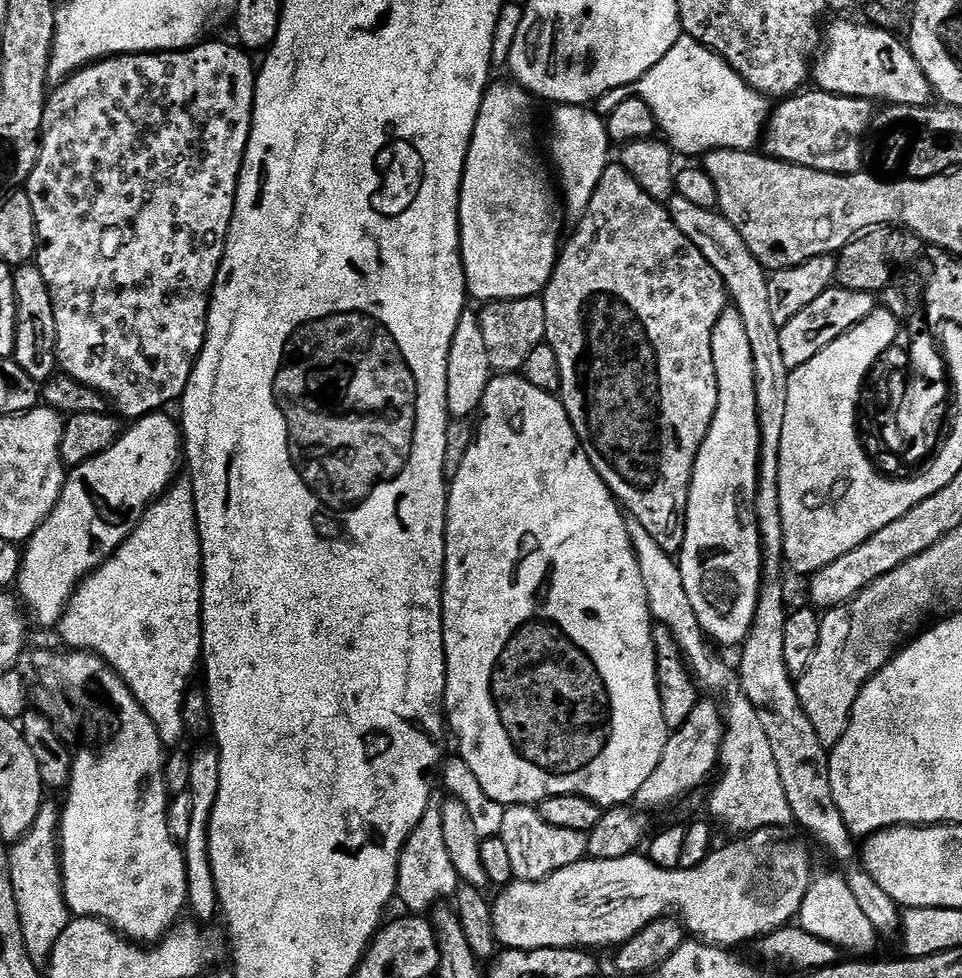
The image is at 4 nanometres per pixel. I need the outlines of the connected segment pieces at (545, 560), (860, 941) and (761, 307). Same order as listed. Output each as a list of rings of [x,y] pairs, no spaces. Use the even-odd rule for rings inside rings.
[[[496,374],[491,382],[486,386],[486,394],[480,403],[478,413],[479,420],[474,428],[472,445],[470,450],[466,450],[466,458],[458,466],[458,474],[451,477],[448,490],[448,517],[446,518],[446,530],[444,531],[444,541],[446,542],[446,558],[444,559],[444,657],[446,658],[446,690],[444,691],[443,711],[446,713],[446,724],[456,735],[456,740],[460,743],[458,755],[467,762],[470,770],[474,770],[474,778],[482,782],[482,790],[490,794],[498,803],[511,806],[513,804],[527,804],[529,806],[539,806],[546,798],[554,798],[562,794],[574,794],[582,798],[590,798],[590,802],[597,804],[601,810],[628,806],[635,801],[638,790],[642,790],[642,782],[654,774],[658,767],[658,762],[662,758],[662,750],[666,750],[666,742],[670,735],[670,729],[662,718],[662,698],[658,694],[658,682],[656,681],[656,651],[654,650],[654,638],[652,630],[654,621],[652,611],[648,605],[648,595],[646,586],[642,582],[642,570],[638,570],[638,558],[634,554],[634,546],[630,542],[628,533],[628,523],[625,513],[622,511],[617,499],[606,486],[606,482],[594,470],[590,458],[586,458],[586,450],[566,414],[564,404],[559,395],[538,390],[538,386],[530,386],[530,382],[525,380],[520,374]]]
[[[824,872],[821,876],[819,873],[813,879],[806,890],[806,898],[802,898],[798,924],[814,934],[814,938],[822,938],[845,953],[855,954],[860,958],[875,953],[872,951],[876,948],[877,930],[858,906],[858,901],[854,899],[854,890],[850,890],[847,879],[841,873],[840,876],[836,872]]]
[[[673,195],[666,204],[670,218],[694,246],[718,270],[718,274],[724,283],[724,289],[728,291],[731,307],[742,314],[742,322],[746,326],[746,339],[750,341],[750,354],[754,358],[754,398],[756,399],[756,413],[758,414],[758,430],[760,431],[760,465],[756,474],[756,521],[760,531],[760,551],[764,553],[764,574],[760,586],[758,598],[758,610],[754,614],[754,622],[750,634],[745,638],[740,652],[740,668],[738,664],[738,687],[741,692],[750,698],[750,706],[758,710],[758,719],[762,721],[762,730],[766,730],[766,738],[770,738],[770,746],[774,750],[774,762],[778,762],[778,775],[782,778],[782,790],[786,790],[786,802],[790,802],[792,819],[798,825],[806,828],[816,839],[828,847],[828,852],[840,864],[857,863],[858,846],[856,848],[853,834],[846,826],[838,806],[834,802],[834,790],[830,790],[830,770],[828,769],[829,753],[822,746],[814,726],[810,726],[810,718],[806,718],[806,710],[798,702],[794,676],[789,672],[786,658],[783,657],[785,649],[785,629],[789,618],[789,609],[784,609],[784,584],[780,581],[780,575],[786,572],[784,559],[784,523],[782,522],[782,506],[780,505],[780,447],[782,446],[782,425],[786,422],[786,394],[788,393],[788,373],[790,369],[782,358],[782,338],[780,337],[780,325],[774,322],[770,311],[770,286],[768,285],[769,273],[750,254],[750,246],[742,242],[742,234],[730,226],[730,222],[716,208],[703,208],[694,206],[687,198]]]

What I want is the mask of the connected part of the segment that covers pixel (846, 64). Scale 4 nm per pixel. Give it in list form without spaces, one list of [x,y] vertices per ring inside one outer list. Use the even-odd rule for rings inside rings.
[[[836,18],[832,25],[825,27],[822,32],[822,47],[818,52],[818,59],[811,65],[810,76],[815,87],[821,92],[833,92],[839,96],[862,98],[873,102],[883,102],[891,106],[923,106],[933,103],[934,93],[930,82],[922,74],[918,62],[914,58],[912,49],[903,39],[896,37],[895,31],[878,28],[874,24],[857,22],[852,18]]]

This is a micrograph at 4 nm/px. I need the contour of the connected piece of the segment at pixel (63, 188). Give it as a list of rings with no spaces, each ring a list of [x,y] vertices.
[[[204,43],[178,52],[109,56],[79,68],[68,79],[59,81],[53,92],[51,89],[44,106],[40,156],[26,181],[38,230],[34,263],[38,270],[42,270],[42,278],[46,278],[50,302],[54,306],[59,371],[90,386],[93,392],[99,392],[109,405],[113,404],[111,407],[121,417],[129,416],[127,419],[132,422],[151,412],[167,409],[167,404],[175,405],[183,397],[196,359],[200,357],[208,333],[208,302],[216,284],[220,259],[224,256],[224,243],[236,205],[240,167],[244,165],[244,151],[252,129],[257,69],[254,64],[252,68],[252,60],[248,57],[251,55],[235,43]]]

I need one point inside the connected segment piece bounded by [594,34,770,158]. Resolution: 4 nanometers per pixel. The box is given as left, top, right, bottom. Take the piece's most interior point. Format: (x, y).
(700, 103)

